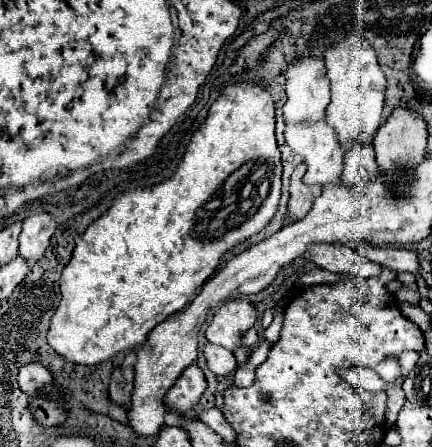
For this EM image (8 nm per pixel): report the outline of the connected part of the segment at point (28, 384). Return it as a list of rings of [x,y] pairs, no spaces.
[[[26,363],[18,369],[18,383],[20,383],[20,389],[28,395],[34,395],[38,393],[38,389],[44,385],[44,383],[50,383],[52,381],[52,373],[38,365],[38,363]]]

